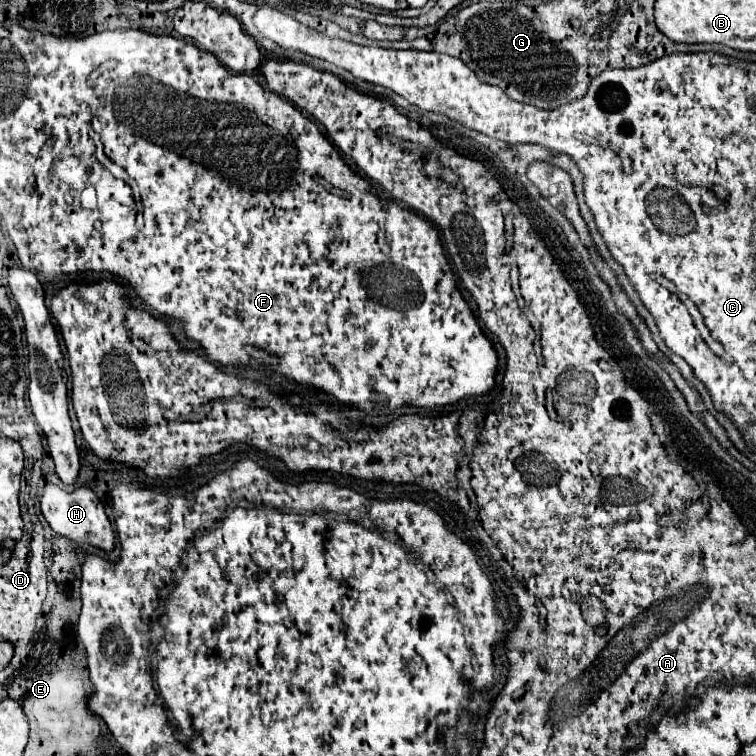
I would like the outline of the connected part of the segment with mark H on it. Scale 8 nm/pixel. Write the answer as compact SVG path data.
M47 484L45 492L41 496L41 512L47 518L49 526L67 540L73 540L77 544L95 546L105 552L111 552L115 548L115 534L113 534L111 522L105 514L105 508L103 508L101 500L89 488L77 488L71 494L67 494L59 486Z

